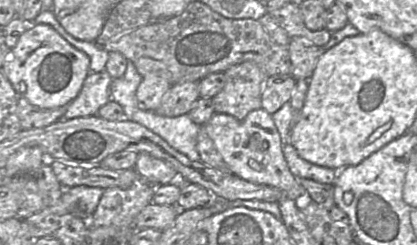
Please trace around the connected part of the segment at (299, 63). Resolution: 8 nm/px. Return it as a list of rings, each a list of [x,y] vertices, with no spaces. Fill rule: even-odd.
[[[296,36],[291,37],[290,42],[288,44],[288,50],[292,66],[291,75],[295,79],[308,79],[309,85],[309,79],[311,78],[314,72],[317,61],[319,57],[323,54],[321,53],[321,48],[319,48],[319,46],[315,45],[312,41],[305,37]]]

